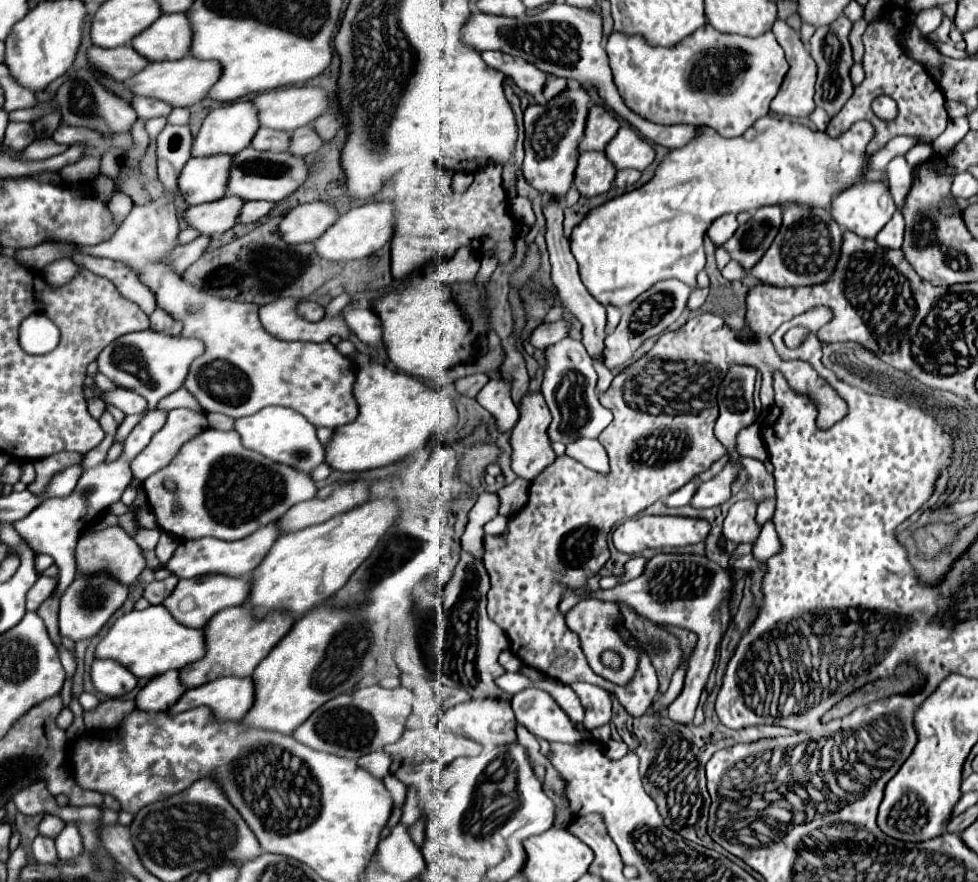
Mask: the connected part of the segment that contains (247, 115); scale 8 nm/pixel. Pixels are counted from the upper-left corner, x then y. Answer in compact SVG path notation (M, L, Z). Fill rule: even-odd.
M239 100L229 106L221 106L217 110L211 110L209 116L205 118L197 138L193 140L193 156L213 156L215 152L229 152L237 154L243 148L247 148L259 130L259 116L257 116L257 106L251 100Z

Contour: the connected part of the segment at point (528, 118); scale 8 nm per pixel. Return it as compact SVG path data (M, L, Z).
M567 86L547 104L533 104L525 108L525 160L521 170L527 176L527 182L533 188L541 190L545 198L563 198L573 184L587 112L589 94L583 86Z

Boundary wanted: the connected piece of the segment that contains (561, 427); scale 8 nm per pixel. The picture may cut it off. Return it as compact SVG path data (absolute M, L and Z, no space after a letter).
M565 338L561 340L561 344L549 346L545 354L547 354L547 370L541 392L551 412L551 424L547 426L549 440L569 444L581 436L597 438L603 432L603 428L609 426L613 414L607 408L603 408L597 400L595 390L597 372L593 370L593 360L587 354L585 346L573 338Z

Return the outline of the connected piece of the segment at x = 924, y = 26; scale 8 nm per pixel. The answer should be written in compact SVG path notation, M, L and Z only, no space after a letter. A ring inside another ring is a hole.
M929 8L929 10L923 10L923 12L919 12L919 14L915 16L915 26L917 26L923 34L929 34L929 32L933 32L933 30L939 28L941 20L943 20L941 8Z

